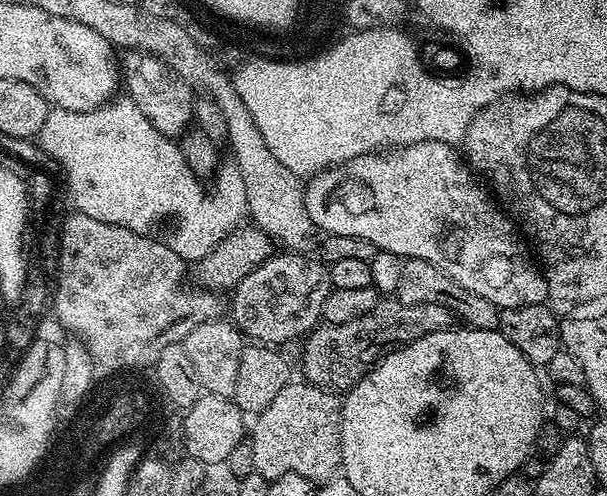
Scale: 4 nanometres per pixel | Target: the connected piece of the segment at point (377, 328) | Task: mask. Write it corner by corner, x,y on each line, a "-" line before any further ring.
395,297
382,298
375,309
371,309
371,313
355,317
355,321
347,321
343,325
325,323
314,327
304,340
305,348
301,351
301,371
305,374
302,376
324,391
350,391
365,376
365,372
376,367
379,360
390,351
411,345
431,333
450,330
454,323
453,312
443,305
403,305

